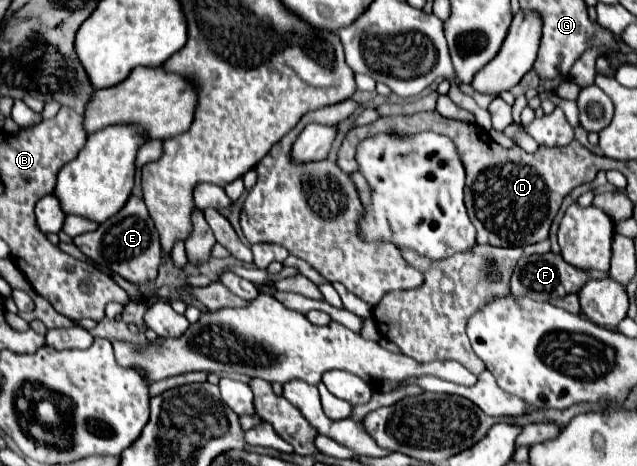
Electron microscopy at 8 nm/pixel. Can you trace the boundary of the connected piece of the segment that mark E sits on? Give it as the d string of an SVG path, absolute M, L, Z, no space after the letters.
M130 196L126 206L114 214L110 220L98 226L98 230L80 234L74 238L74 244L90 258L96 258L98 262L102 258L116 258L116 274L124 280L142 286L158 276L160 266L160 234L148 214L148 208L142 198Z

